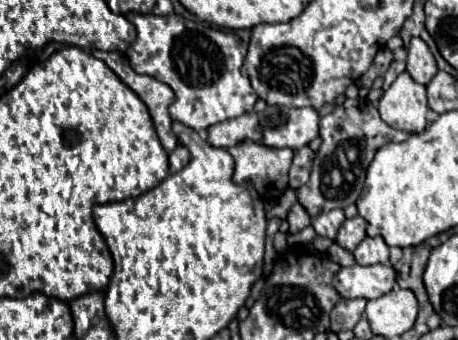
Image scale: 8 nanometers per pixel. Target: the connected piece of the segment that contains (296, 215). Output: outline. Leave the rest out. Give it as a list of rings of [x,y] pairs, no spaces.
[[[299,202],[292,206],[291,211],[289,210],[286,217],[290,233],[297,233],[311,224],[309,214],[300,206]]]

